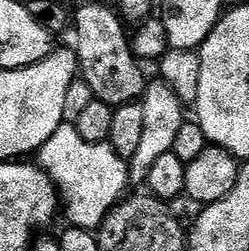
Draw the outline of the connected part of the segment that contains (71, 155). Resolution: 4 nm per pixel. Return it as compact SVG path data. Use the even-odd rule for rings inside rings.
M71 122L61 123L60 128L42 145L38 152L38 165L58 188L62 215L73 227L81 227L93 233L99 232L104 218L125 198L124 190L130 187L129 164L110 144L91 143L78 133ZM40 158L40 159L39 159Z

